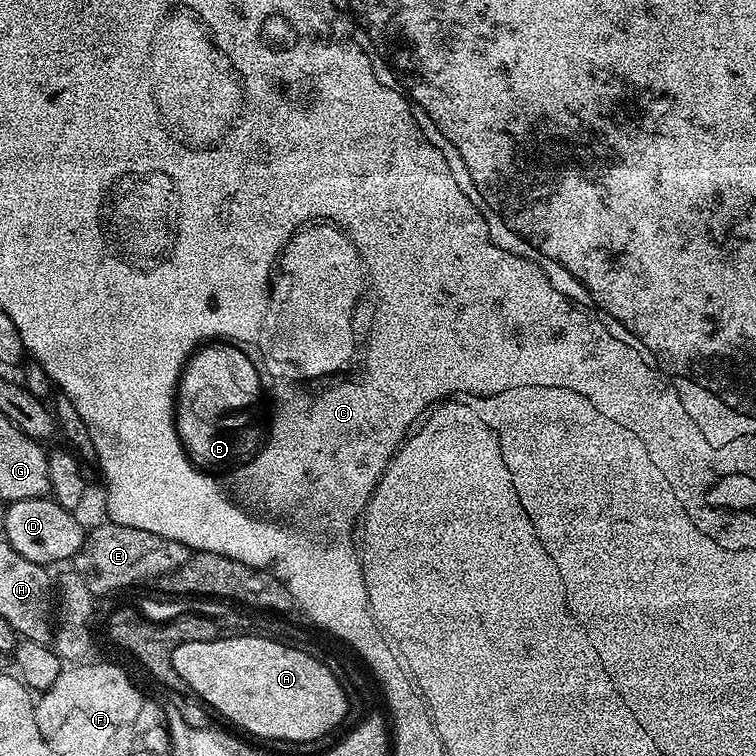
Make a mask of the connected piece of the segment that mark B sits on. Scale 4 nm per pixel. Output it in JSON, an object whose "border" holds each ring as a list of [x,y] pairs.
{"border":[[[206,334],[206,338],[197,338],[192,347],[182,357],[178,365],[178,374],[174,378],[172,397],[170,398],[170,410],[168,420],[173,422],[173,431],[179,442],[180,453],[185,456],[186,463],[190,465],[190,470],[196,472],[196,476],[205,476],[208,480],[229,480],[231,476],[236,476],[236,472],[244,472],[244,468],[252,468],[252,464],[260,456],[264,456],[268,444],[272,444],[272,420],[278,418],[280,400],[272,400],[272,388],[274,384],[264,384],[264,372],[260,372],[260,364],[240,348],[240,344],[232,344],[232,340],[224,340],[224,336],[212,336]]]}

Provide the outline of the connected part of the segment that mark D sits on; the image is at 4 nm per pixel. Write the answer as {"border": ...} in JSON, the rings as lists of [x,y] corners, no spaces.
{"border":[[[39,496],[13,500],[5,508],[8,509],[4,512],[3,539],[14,550],[18,550],[22,558],[30,558],[30,562],[53,566],[52,564],[60,564],[63,560],[71,561],[84,545],[86,528],[76,521],[77,513],[67,512],[54,499]]]}

